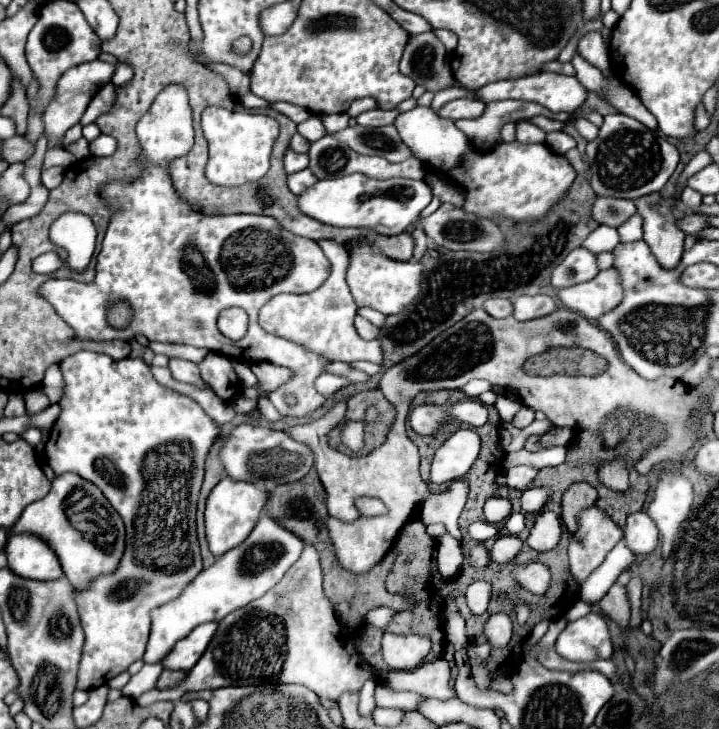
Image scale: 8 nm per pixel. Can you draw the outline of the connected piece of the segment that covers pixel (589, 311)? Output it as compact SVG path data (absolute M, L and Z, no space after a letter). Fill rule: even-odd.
M613 268L599 272L591 282L581 282L579 286L555 292L565 308L583 314L587 320L597 320L601 314L615 308L623 298L621 282Z

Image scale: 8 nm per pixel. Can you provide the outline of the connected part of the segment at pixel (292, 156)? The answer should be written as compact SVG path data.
M287 148L287 154L285 154L285 170L287 170L287 174L305 170L307 164L309 164L307 154L295 154L291 148Z

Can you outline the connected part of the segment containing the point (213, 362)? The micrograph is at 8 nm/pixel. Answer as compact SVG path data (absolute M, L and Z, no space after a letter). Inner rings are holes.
M209 352L197 366L201 370L201 378L213 388L213 392L221 400L227 402L237 396L239 380L237 380L237 374L227 358L223 358L221 354Z

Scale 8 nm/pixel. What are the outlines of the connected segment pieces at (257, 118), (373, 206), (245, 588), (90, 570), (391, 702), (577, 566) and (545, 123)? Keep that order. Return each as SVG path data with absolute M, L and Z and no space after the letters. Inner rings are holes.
M207 108L203 116L203 130L209 142L209 162L205 166L205 176L209 182L235 188L249 180L259 180L269 170L269 156L273 142L279 134L279 124L267 114L235 112L227 108Z
M351 174L343 178L329 178L315 182L309 190L297 196L297 206L303 214L339 228L369 228L379 234L391 236L411 230L421 222L421 210L433 200L431 188L425 180L407 180L407 178L389 178L373 180L363 174Z
M263 514L245 542L225 552L209 568L199 572L199 576L183 590L179 598L151 612L151 636L143 660L147 664L161 662L171 652L175 642L185 638L195 626L205 622L221 622L233 610L261 598L295 564L303 546L305 544L293 532L281 528L271 516Z
M65 472L53 478L51 492L39 502L29 504L11 534L31 532L51 546L57 554L63 574L73 586L87 586L99 574L113 572L125 550L125 528L121 516L107 502L103 492L75 472Z
M377 686L375 690L375 702L381 708L405 708L405 710L417 710L425 698L411 692L395 692L387 690L387 686Z
M591 506L579 514L577 530L569 542L571 574L581 584L613 550L621 540L623 530L597 506Z
M535 116L535 118L531 118L529 120L531 124L535 124L535 126L539 126L541 130L544 130L546 133L550 133L553 131L562 131L565 123L557 120L552 120L546 118L545 116Z

